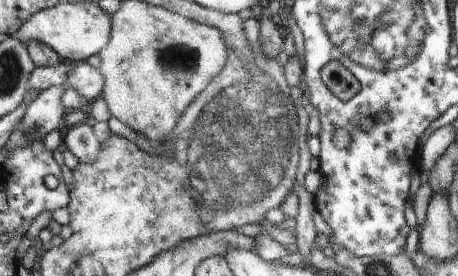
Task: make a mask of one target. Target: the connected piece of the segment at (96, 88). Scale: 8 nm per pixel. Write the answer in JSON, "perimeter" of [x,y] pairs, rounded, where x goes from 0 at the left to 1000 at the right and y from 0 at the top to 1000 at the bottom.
{"perimeter":[[[188,221],[162,232],[162,254],[148,275],[148,297],[140,319],[157,319],[194,370],[205,366],[223,344],[227,319],[227,275],[214,261],[214,250],[192,236]]]}

